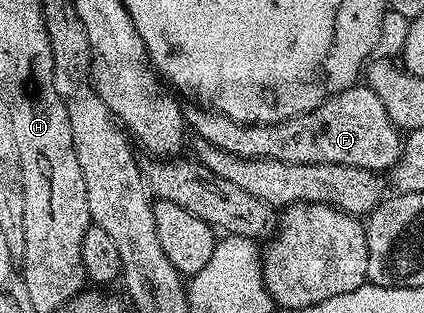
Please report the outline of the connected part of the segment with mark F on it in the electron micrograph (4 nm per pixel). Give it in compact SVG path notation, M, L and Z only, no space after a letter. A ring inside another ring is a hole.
M355 84L344 92L333 94L327 102L320 104L320 108L316 108L310 114L300 114L296 118L289 118L271 126L245 126L197 104L183 105L182 115L189 129L193 133L195 130L201 141L241 158L271 158L288 164L344 164L375 172L386 172L393 168L398 157L402 155L403 131L399 130L398 125L388 116L388 108L384 108L380 96L376 96L376 92L372 92L372 88L365 84Z

